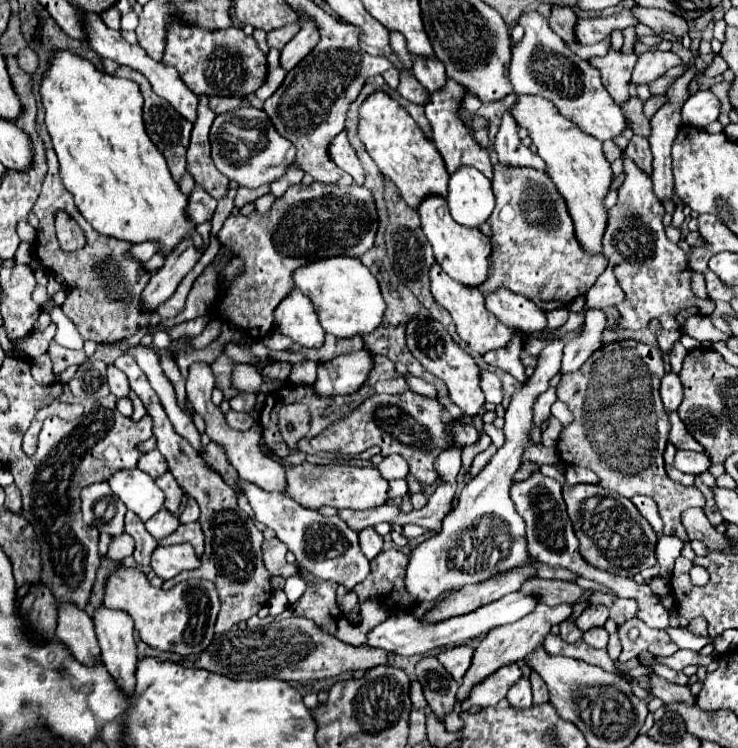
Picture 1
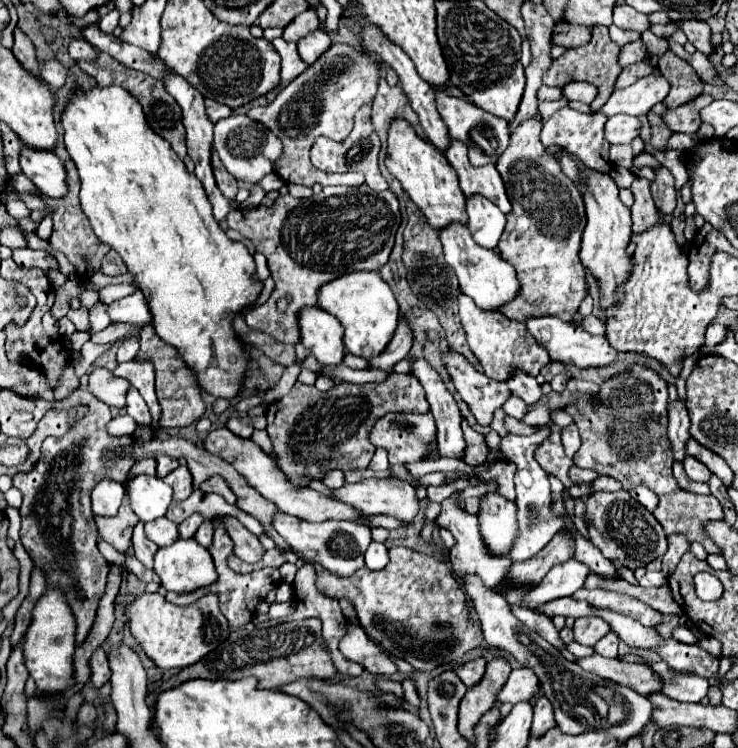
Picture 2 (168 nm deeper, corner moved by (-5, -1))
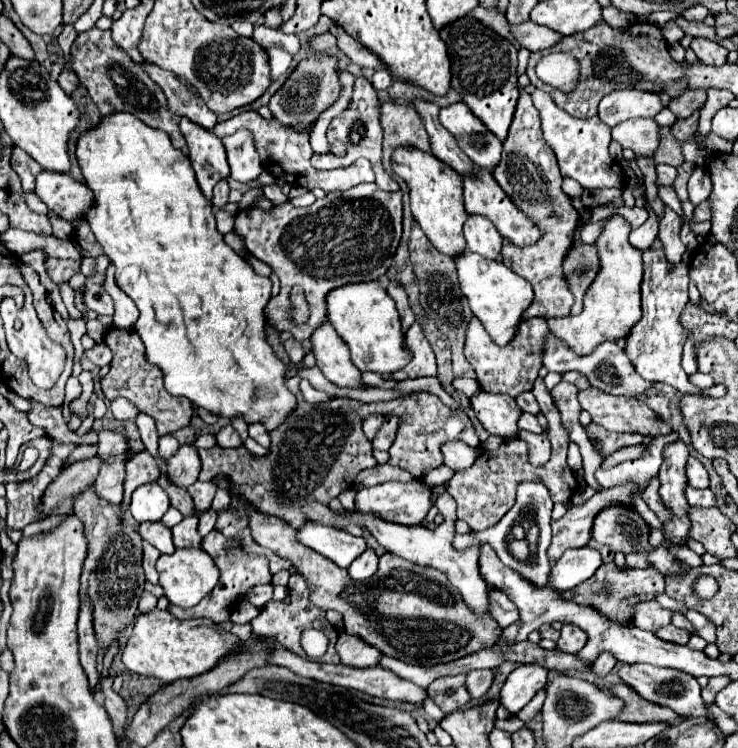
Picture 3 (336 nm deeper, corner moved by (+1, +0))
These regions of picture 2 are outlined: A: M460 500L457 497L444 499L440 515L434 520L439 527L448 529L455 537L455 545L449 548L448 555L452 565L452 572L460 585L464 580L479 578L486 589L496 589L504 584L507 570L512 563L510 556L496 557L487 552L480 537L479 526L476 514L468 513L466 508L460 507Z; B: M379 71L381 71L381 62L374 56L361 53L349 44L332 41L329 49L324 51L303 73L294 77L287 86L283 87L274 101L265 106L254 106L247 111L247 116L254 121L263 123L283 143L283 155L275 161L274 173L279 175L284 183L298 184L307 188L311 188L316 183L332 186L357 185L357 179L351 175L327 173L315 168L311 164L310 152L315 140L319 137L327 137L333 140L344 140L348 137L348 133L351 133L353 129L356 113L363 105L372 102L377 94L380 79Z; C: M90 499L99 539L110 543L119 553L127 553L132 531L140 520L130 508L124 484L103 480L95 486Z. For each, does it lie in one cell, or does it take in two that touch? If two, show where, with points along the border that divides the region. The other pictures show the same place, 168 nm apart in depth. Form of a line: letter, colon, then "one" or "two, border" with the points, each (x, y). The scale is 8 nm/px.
A: one
B: one
C: two, border (125, 495), (115, 516), (94, 516)

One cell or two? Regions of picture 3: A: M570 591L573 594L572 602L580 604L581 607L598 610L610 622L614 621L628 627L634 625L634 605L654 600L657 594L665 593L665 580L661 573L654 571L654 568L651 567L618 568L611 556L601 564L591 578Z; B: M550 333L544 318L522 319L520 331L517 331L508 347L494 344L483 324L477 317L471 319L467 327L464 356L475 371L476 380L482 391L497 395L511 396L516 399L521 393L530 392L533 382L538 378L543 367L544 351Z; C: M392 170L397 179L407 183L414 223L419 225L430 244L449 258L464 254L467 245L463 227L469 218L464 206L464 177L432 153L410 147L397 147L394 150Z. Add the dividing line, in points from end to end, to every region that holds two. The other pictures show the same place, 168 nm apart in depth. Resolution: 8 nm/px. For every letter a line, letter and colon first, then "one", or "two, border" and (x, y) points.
A: one
B: one
C: one

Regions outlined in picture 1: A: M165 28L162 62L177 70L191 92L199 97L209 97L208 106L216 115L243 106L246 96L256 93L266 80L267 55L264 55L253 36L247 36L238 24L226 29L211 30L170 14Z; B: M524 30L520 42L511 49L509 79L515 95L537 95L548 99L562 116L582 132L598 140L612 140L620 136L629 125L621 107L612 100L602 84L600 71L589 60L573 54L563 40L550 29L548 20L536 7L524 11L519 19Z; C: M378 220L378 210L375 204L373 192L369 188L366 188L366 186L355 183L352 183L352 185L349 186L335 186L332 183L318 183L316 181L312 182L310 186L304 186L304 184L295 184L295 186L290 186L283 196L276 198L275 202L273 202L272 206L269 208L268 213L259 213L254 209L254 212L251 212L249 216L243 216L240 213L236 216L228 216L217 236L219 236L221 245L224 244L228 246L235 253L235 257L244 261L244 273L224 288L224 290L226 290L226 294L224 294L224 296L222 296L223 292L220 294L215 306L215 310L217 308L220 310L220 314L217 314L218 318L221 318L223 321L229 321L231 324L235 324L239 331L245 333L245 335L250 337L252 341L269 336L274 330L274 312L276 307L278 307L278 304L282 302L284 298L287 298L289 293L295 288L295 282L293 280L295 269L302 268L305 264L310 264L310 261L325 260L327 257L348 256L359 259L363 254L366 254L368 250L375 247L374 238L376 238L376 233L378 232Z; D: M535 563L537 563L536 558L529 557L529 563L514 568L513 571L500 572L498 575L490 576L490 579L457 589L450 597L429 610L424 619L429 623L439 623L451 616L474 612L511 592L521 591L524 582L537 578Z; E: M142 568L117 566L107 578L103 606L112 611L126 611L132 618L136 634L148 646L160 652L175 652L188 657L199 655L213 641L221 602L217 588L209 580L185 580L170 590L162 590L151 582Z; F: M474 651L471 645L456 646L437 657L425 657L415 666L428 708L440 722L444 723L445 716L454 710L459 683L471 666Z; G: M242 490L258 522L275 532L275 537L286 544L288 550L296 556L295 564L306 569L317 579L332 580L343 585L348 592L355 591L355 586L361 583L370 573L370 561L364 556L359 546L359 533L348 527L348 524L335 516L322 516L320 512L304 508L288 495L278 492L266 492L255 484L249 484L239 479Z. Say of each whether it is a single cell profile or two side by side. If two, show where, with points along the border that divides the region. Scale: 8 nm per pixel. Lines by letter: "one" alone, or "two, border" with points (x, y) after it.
A: two, border (209, 97), (213, 95), (240, 96), (244, 100)
B: one
C: one
D: one
E: one
F: two, border (437, 657), (436, 659), (439, 663), (458, 683)
G: one

